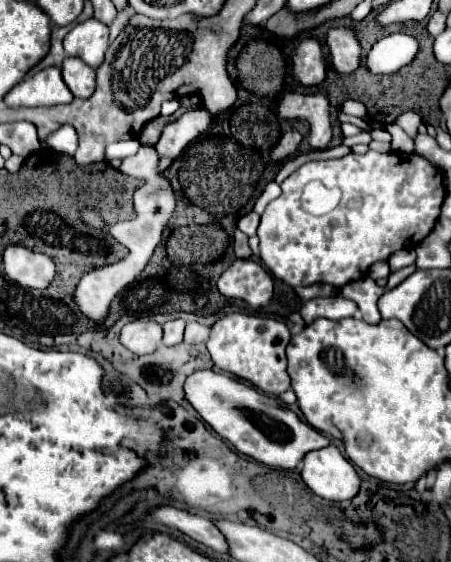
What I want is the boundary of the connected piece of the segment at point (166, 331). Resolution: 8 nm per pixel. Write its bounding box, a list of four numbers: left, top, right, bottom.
[163,320,185,346]

